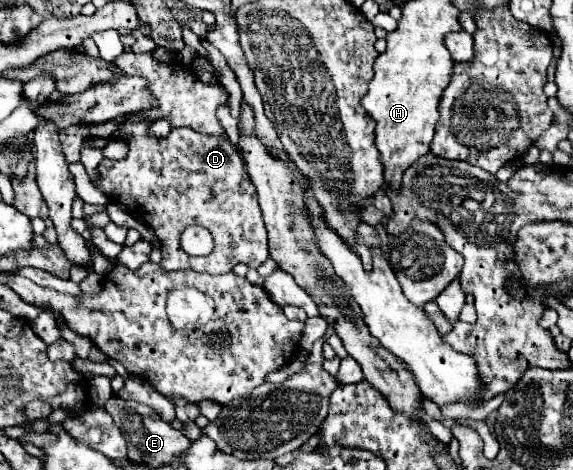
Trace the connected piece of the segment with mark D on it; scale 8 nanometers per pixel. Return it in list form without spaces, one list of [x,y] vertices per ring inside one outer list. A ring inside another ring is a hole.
[[[139,113],[129,115],[127,123],[119,123],[117,133],[121,137],[109,137],[109,139],[127,143],[129,153],[125,159],[103,159],[97,167],[99,179],[95,181],[95,187],[103,195],[107,195],[113,203],[123,205],[143,225],[149,225],[155,231],[155,235],[163,243],[161,267],[165,267],[167,271],[193,269],[193,271],[207,271],[209,275],[223,275],[231,271],[237,263],[245,263],[249,265],[249,269],[259,269],[269,259],[267,231],[257,203],[255,185],[251,183],[245,171],[245,163],[239,155],[239,149],[233,147],[227,135],[223,135],[223,139],[215,139],[213,135],[199,135],[197,131],[191,131],[187,127],[173,127],[167,137],[157,139],[149,135],[151,125],[153,121],[139,119]],[[189,225],[201,225],[211,231],[215,239],[211,255],[193,257],[179,247],[179,235]]]

